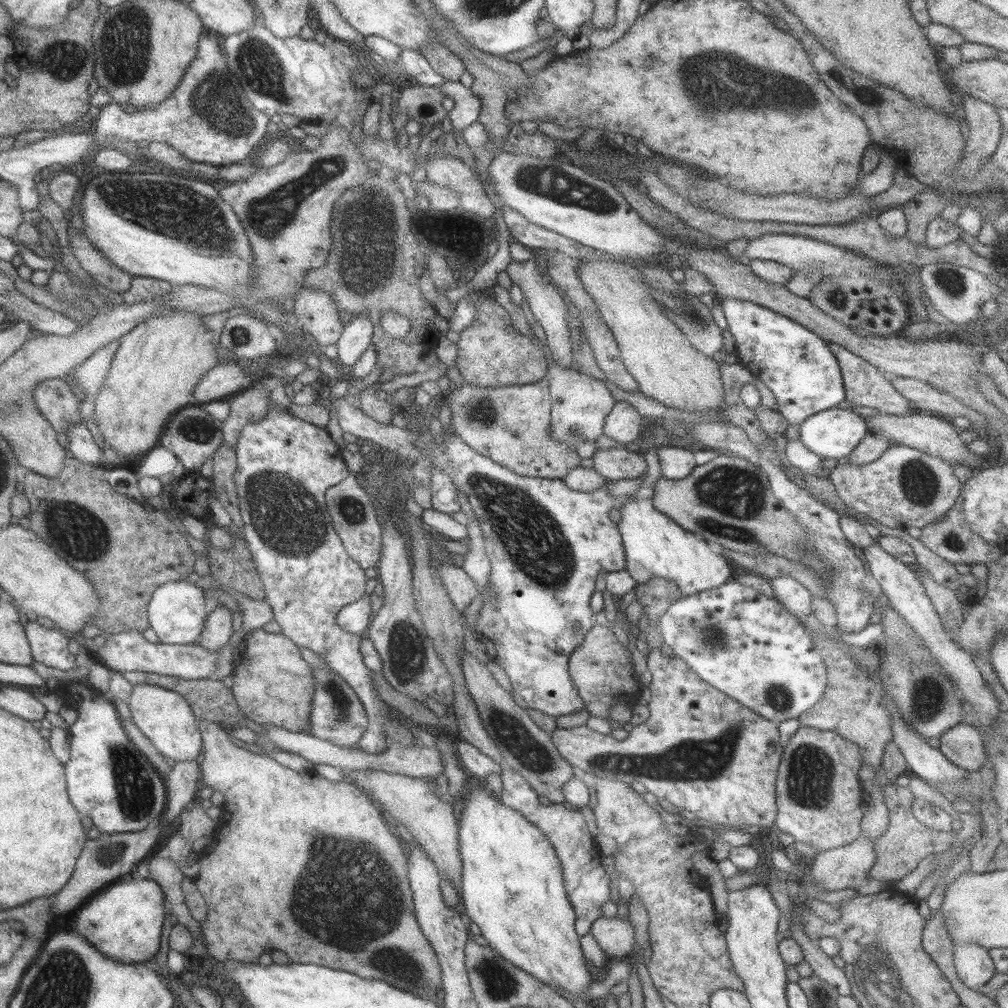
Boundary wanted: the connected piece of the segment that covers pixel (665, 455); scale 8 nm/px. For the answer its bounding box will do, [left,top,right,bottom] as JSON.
[652,445,696,480]

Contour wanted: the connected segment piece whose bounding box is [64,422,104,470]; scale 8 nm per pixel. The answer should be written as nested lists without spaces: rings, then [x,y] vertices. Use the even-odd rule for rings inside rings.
[[[85,422],[69,428],[64,434],[70,439],[70,444],[67,446],[70,456],[74,456],[82,462],[90,463],[101,470],[104,465],[103,452],[94,442]]]

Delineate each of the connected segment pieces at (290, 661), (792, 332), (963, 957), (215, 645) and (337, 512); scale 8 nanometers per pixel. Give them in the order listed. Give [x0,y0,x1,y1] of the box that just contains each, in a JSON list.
[[233,630,314,732],[721,297,846,426],[953,942,997,991],[198,604,235,652],[325,472,383,570]]

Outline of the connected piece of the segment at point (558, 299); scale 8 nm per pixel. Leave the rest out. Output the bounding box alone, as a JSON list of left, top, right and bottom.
[505,258,574,368]

